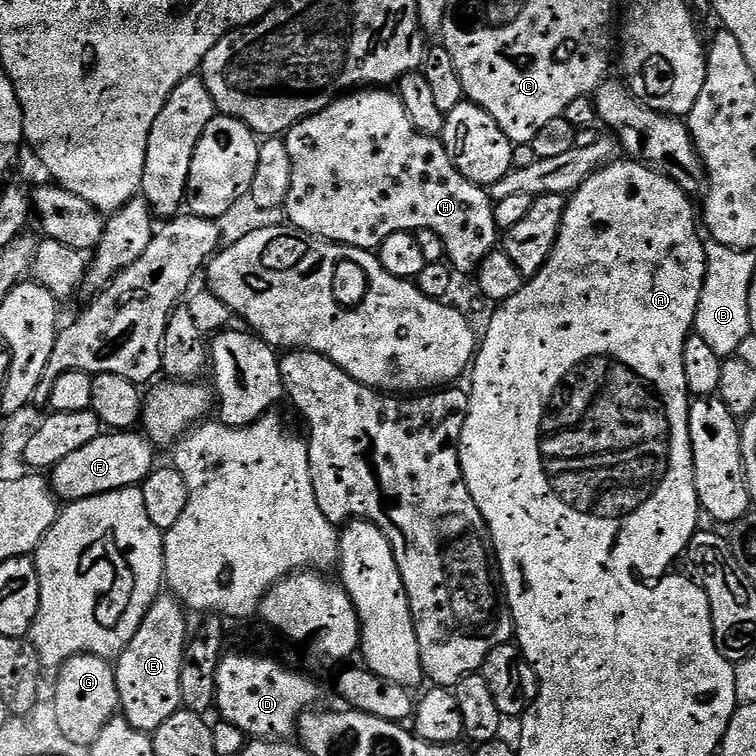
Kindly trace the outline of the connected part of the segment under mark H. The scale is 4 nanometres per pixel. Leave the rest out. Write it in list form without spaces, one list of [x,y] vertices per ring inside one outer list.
[[[368,86],[363,90],[353,90],[343,96],[337,96],[334,102],[330,102],[330,106],[326,106],[318,114],[295,124],[283,137],[283,142],[286,150],[290,150],[292,177],[290,178],[290,194],[286,194],[282,212],[283,215],[288,215],[287,223],[291,227],[316,236],[319,240],[332,240],[336,244],[348,244],[352,248],[367,248],[369,250],[379,249],[380,244],[386,242],[386,238],[390,238],[390,234],[433,232],[438,234],[438,238],[442,238],[447,263],[457,273],[475,273],[476,269],[480,267],[480,263],[492,252],[497,251],[498,229],[494,222],[494,201],[489,189],[470,182],[456,169],[454,162],[450,162],[450,154],[446,154],[443,139],[427,136],[418,131],[414,122],[410,122],[410,118],[406,114],[406,106],[402,106],[399,95],[395,91],[385,90],[380,86]]]

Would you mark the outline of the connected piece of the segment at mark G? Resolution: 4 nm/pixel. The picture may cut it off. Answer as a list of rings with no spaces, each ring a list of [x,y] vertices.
[[[75,656],[60,665],[58,675],[54,697],[58,726],[70,742],[91,746],[120,706],[115,667],[103,656]]]

